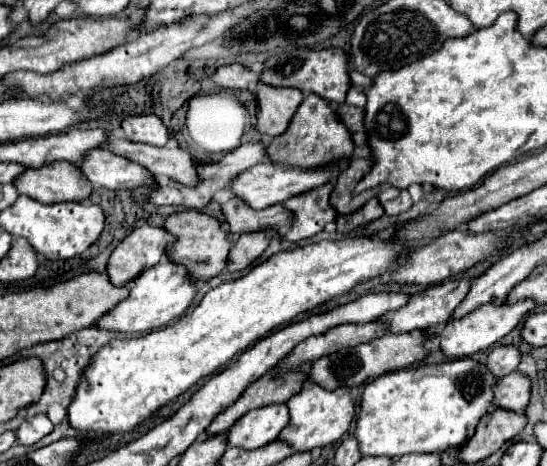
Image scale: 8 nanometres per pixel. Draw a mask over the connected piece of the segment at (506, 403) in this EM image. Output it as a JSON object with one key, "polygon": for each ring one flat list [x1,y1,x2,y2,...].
{"polygon":[[511,372,497,380,495,384,495,406,505,410,523,412,529,404,531,396,531,380,521,372]]}

